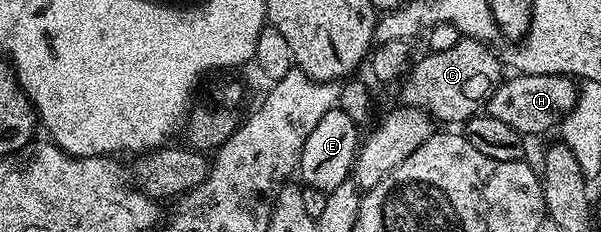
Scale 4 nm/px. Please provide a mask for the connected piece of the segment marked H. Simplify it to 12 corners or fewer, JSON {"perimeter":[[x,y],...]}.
{"perimeter":[[572,76],[502,79],[487,114],[522,137],[558,127],[575,106]]}

